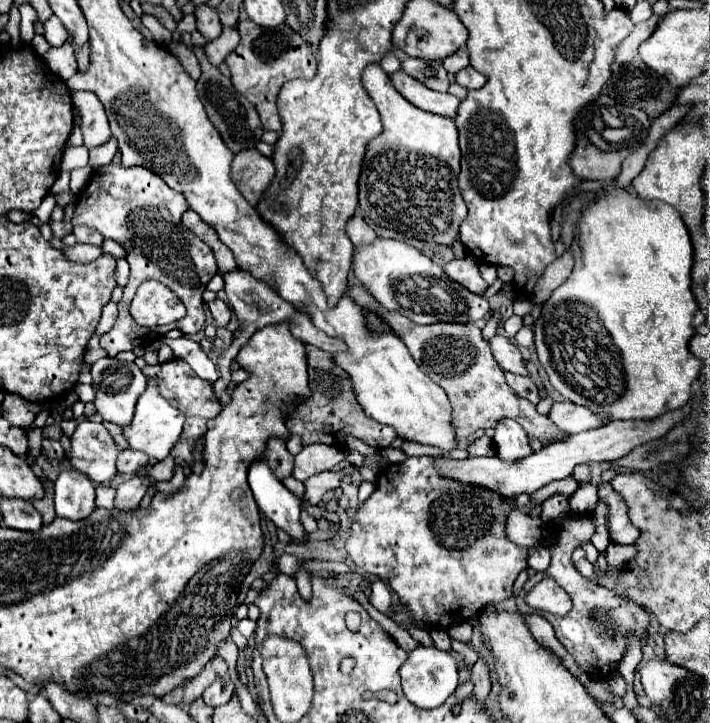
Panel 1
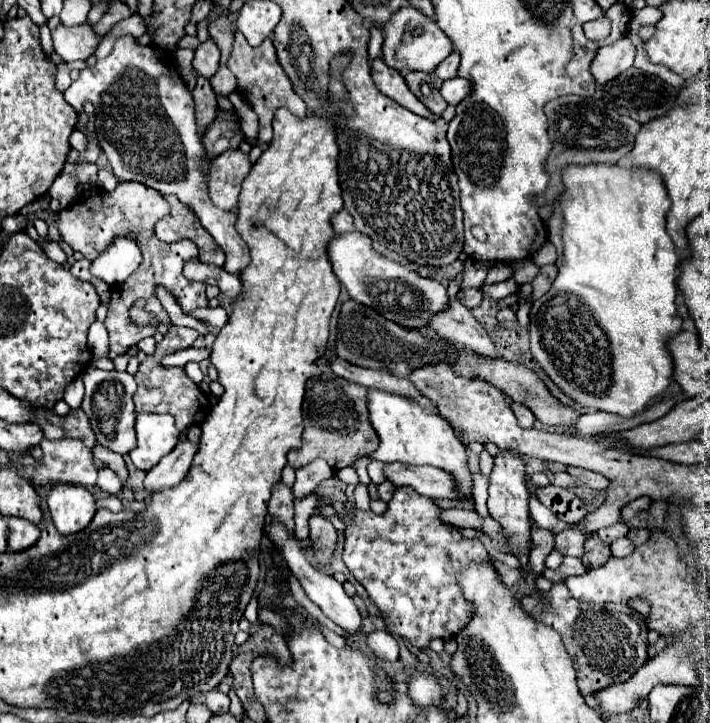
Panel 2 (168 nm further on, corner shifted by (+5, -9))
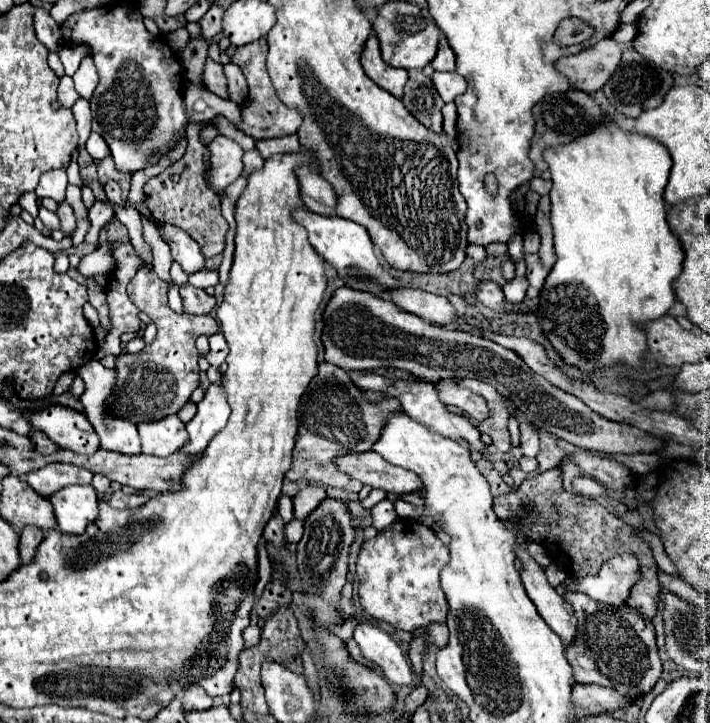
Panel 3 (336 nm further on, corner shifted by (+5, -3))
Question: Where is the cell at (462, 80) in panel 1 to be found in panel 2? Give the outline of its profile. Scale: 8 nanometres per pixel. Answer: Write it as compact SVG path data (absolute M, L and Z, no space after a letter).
M453 77L443 81L441 85L441 95L449 105L457 105L459 101L463 101L467 95L471 93L471 83L463 77Z

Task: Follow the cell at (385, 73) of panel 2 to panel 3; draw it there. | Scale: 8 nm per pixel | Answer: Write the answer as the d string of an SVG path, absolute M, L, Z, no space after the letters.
M371 35L365 43L361 63L363 63L363 69L365 69L367 77L371 77L379 87L383 87L385 91L389 91L391 95L395 95L399 99L403 97L407 71L391 67L383 61L381 51L379 51L379 41L375 39L375 35Z

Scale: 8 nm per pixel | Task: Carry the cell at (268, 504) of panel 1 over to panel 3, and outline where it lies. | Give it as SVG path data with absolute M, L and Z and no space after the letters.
M357 623L353 639L357 641L363 657L373 661L391 683L407 687L411 685L413 671L407 663L407 657L403 655L403 649L389 633L375 625Z

